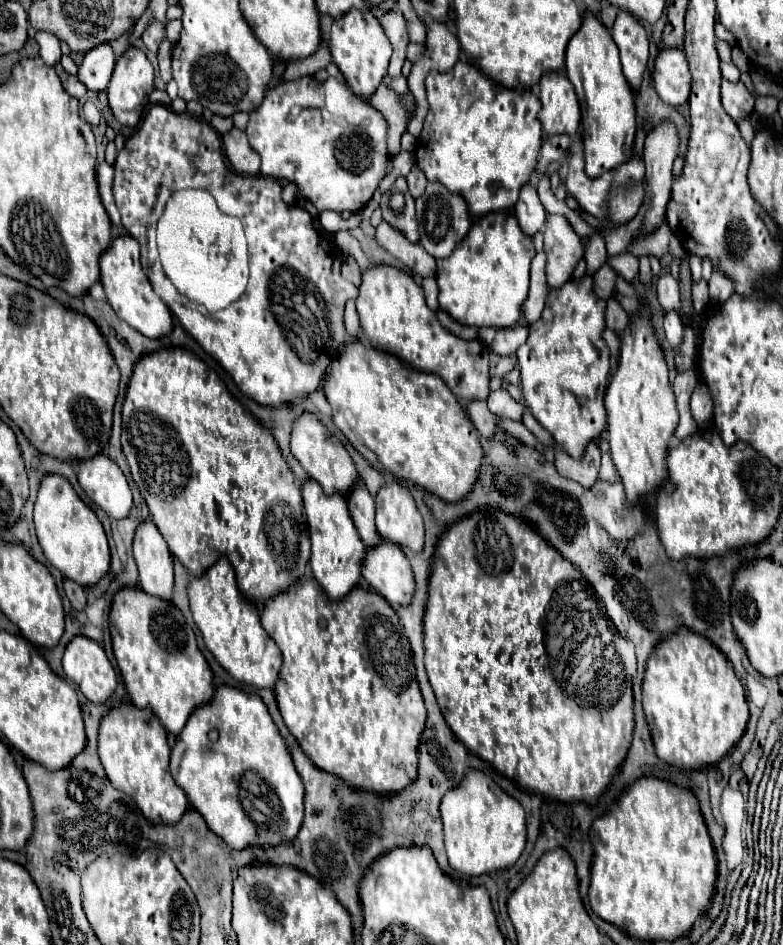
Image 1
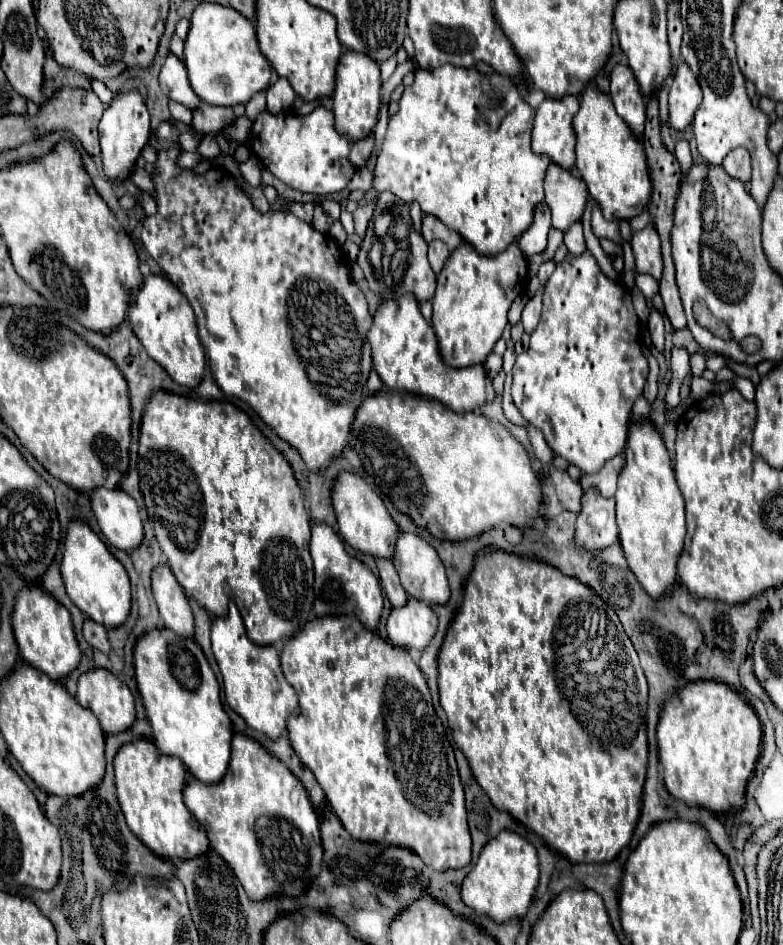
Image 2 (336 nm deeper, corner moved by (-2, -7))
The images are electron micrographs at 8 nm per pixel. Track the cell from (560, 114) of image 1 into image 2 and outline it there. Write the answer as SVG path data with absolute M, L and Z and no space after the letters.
M564 96L564 98L546 98L538 110L532 130L532 150L536 154L550 156L562 168L572 168L576 154L574 154L574 130L572 118L578 112L578 98Z

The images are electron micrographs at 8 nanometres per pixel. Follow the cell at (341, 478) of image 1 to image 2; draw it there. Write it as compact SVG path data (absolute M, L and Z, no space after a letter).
M340 472L332 486L332 508L336 512L338 528L344 540L358 552L392 558L392 544L396 544L396 536L400 534L396 522L388 514L382 498L364 482L362 476L352 472Z

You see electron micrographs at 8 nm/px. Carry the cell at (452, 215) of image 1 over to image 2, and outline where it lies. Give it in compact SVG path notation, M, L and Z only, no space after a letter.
M432 240L432 242L430 242L428 260L430 260L430 266L432 266L432 270L434 270L436 274L442 270L448 254L450 254L450 250L448 250L448 246L446 246L442 240Z

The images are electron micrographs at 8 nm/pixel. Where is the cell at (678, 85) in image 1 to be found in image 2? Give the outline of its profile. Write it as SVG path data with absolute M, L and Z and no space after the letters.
M684 62L678 64L668 96L668 110L670 110L668 122L672 124L672 128L676 130L688 128L694 120L700 100L702 100L702 90L692 70Z

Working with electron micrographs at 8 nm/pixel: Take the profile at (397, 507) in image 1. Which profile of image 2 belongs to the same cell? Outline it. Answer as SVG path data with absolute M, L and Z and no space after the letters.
M400 532L398 540L396 540L392 562L396 566L396 572L400 576L404 590L408 592L408 596L418 598L422 602L436 602L436 604L444 604L444 600L448 600L448 580L444 574L444 566L438 558L436 550L426 540L422 540L420 536L416 536L412 532Z

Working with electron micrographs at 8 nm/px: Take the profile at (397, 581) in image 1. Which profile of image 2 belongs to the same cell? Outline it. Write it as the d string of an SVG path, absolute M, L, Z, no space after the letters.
M406 600L408 604L400 608L392 608L388 620L386 620L386 630L388 630L388 640L394 646L400 648L426 648L428 640L432 640L438 618L434 610L420 602L420 600Z

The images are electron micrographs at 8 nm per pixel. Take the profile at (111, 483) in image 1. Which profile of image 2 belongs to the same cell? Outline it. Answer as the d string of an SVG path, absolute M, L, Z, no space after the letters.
M96 488L92 492L92 510L106 540L126 552L140 546L144 530L136 500L120 488Z

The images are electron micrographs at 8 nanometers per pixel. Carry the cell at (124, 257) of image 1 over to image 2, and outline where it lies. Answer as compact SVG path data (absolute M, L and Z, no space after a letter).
M162 274L144 276L144 284L132 292L132 302L128 306L128 322L146 348L146 352L168 368L168 374L184 386L196 386L204 372L204 348L198 340L196 316L188 300L170 284Z

